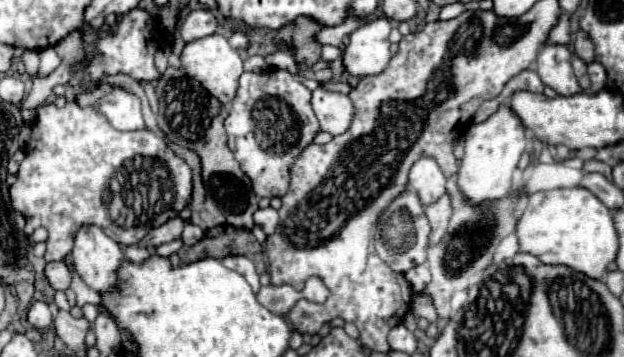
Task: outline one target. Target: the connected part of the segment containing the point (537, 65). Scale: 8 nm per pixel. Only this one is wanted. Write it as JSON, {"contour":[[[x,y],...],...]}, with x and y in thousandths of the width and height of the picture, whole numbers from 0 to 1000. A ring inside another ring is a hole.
{"contour":[[[875,123],[856,174],[856,196],[862,202],[865,224],[897,269],[917,269],[929,258],[917,196],[917,151],[907,129]]]}

